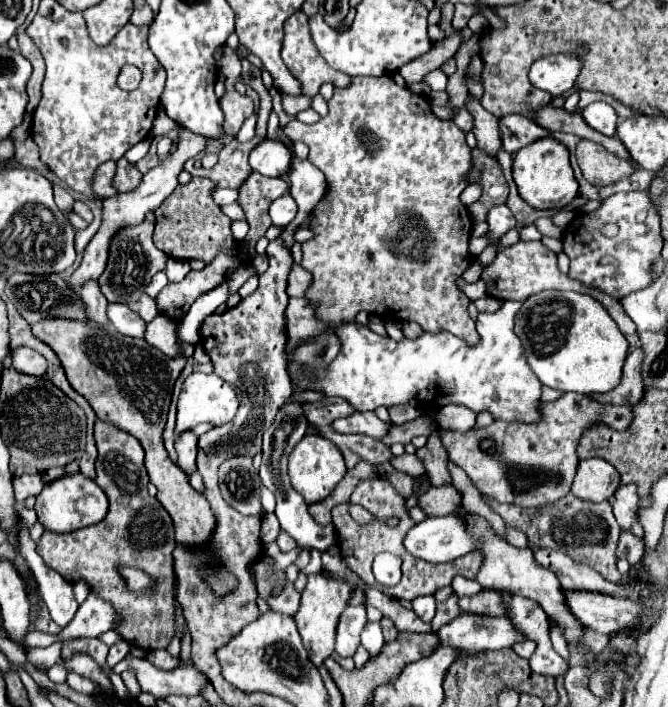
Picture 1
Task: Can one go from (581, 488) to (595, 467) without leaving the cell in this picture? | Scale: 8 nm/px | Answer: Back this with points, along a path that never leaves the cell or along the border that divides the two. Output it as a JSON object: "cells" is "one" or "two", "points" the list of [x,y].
{"cells":"one","points":[[592,478]]}

